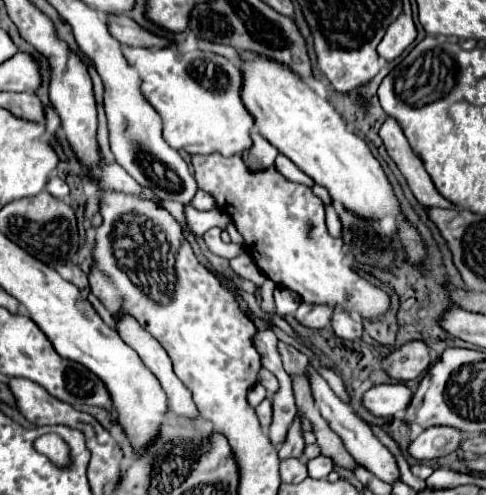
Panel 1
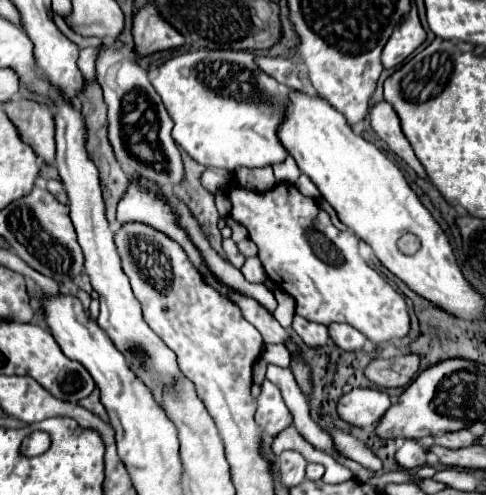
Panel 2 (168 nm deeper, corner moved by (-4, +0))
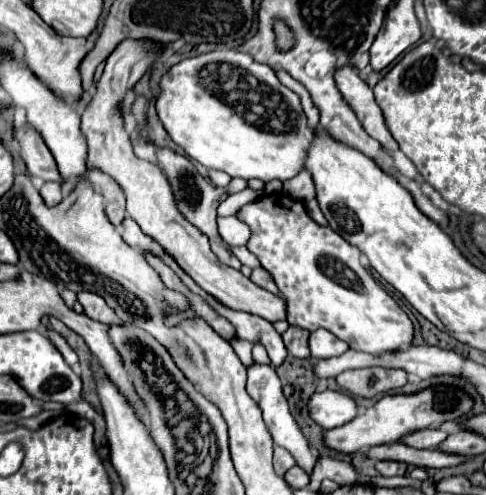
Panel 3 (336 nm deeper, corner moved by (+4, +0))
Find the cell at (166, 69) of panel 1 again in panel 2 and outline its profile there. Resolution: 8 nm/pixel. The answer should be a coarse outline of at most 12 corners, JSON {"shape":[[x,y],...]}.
{"shape":[[196,50],[152,86],[206,168],[286,158],[286,90],[252,52]]}

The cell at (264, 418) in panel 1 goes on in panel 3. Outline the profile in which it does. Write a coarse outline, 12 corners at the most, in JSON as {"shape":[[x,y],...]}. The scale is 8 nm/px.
{"shape":[[268,364],[248,366],[246,392],[262,408],[274,444],[306,474],[316,456],[296,426],[280,378]]}

